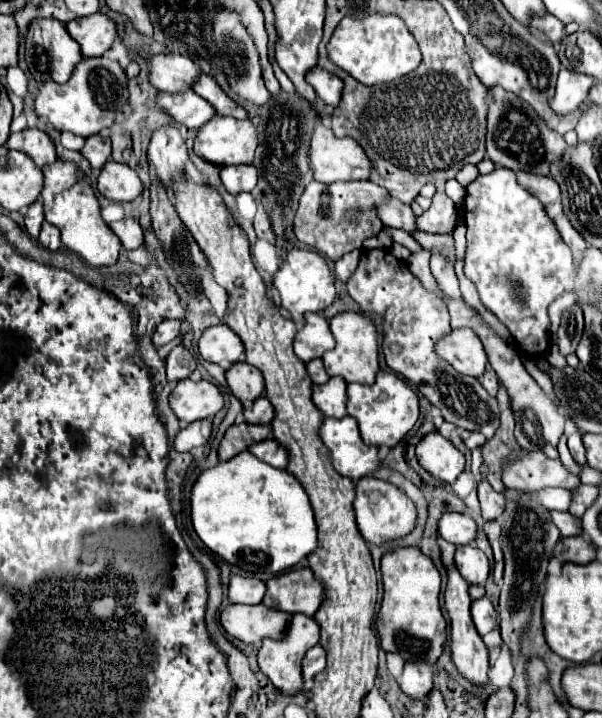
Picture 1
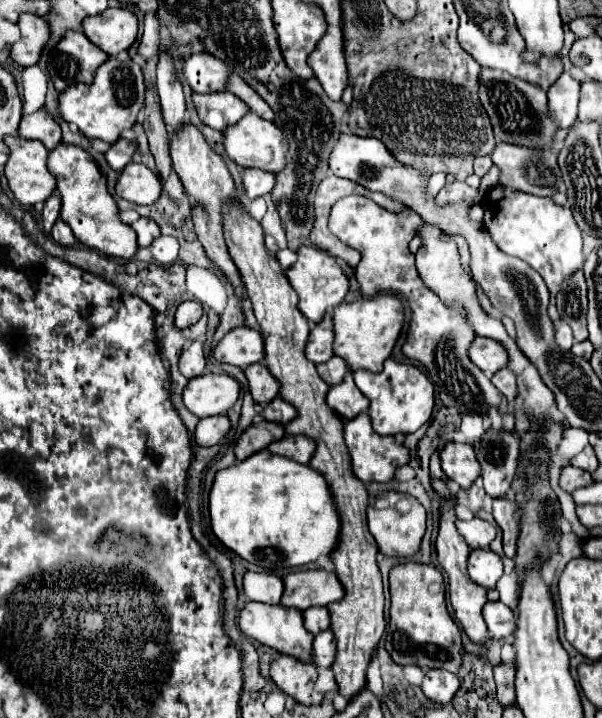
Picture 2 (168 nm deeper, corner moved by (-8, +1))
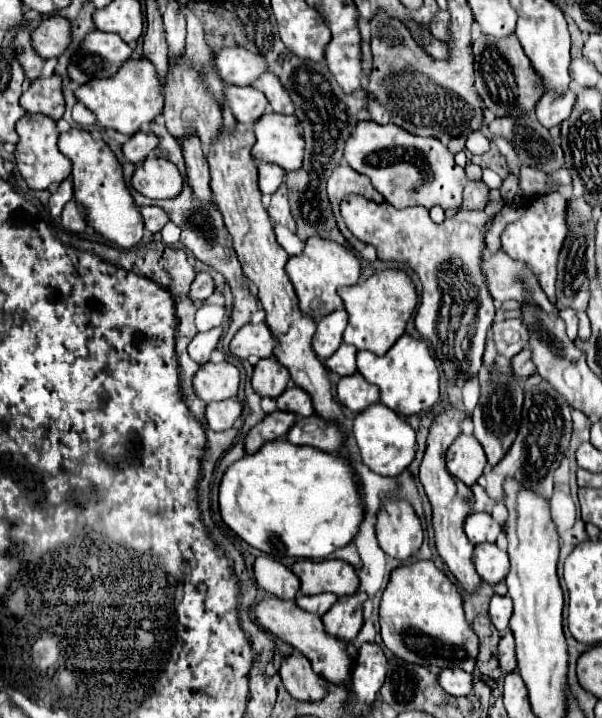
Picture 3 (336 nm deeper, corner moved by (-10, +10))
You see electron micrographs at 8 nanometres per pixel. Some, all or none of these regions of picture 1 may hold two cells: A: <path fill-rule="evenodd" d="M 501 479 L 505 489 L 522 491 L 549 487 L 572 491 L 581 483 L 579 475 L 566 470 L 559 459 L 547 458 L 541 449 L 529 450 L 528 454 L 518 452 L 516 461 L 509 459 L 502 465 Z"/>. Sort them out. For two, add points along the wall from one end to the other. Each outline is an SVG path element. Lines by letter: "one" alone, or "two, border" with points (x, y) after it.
A: one

